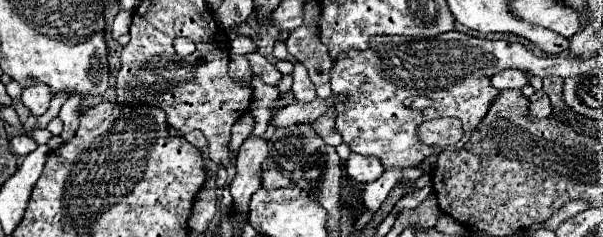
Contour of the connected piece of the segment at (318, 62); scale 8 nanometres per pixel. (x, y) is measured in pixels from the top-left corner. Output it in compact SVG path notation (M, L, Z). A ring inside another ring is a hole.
M298 27L286 41L288 51L308 69L312 83L316 85L318 97L330 97L330 69L334 61L328 55L326 45L318 37L318 27Z

